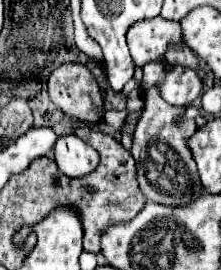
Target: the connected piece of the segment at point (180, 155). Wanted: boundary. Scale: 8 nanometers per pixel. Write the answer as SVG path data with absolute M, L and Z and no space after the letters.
M149 89L149 93L145 93L145 107L133 135L131 155L137 163L137 179L143 195L157 203L185 205L201 193L201 185L197 181L197 167L185 145L185 137L193 135L193 129L197 129L197 125L195 121L183 121L179 125L173 125L175 117L179 117L183 111L185 109L165 105L157 89Z

